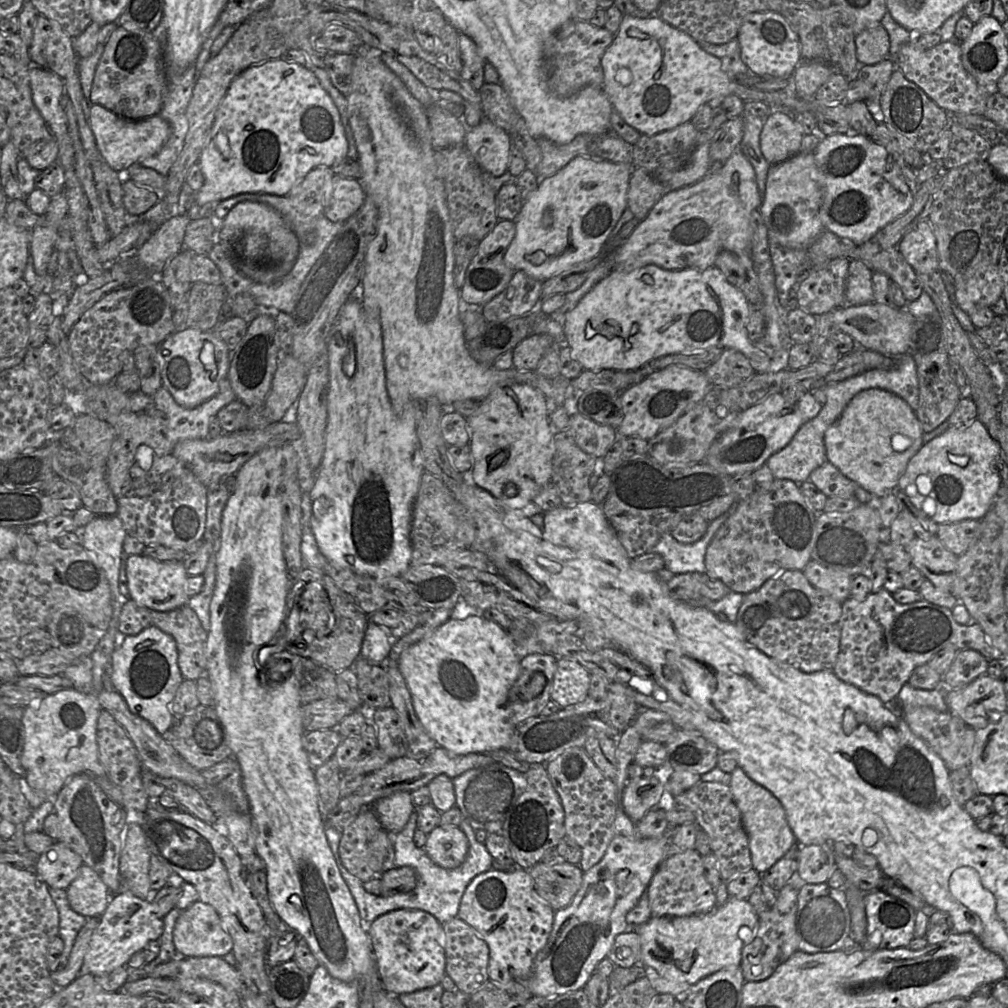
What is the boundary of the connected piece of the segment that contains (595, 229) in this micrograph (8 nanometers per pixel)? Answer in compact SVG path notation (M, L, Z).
M580 155L555 174L540 180L537 189L523 201L514 220L515 235L503 256L504 263L513 271L523 271L528 276L544 282L601 254L606 250L610 234L627 208L631 176L631 164L613 163Z

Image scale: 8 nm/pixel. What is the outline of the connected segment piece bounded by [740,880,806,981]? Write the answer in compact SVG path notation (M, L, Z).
M791 880L778 892L774 905L764 913L759 914L758 929L754 938L742 949L740 967L747 981L762 981L769 977L775 969L798 949L796 931L796 912L798 891L806 883L803 880Z

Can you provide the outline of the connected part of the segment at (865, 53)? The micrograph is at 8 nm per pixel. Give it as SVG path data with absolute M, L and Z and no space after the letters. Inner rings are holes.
M872 25L855 36L856 56L861 64L873 65L889 57L890 39L881 25Z

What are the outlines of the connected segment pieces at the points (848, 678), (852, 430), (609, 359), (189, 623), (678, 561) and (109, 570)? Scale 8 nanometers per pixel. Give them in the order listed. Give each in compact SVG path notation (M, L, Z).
M882 588L862 601L849 597L842 603L840 649L833 672L842 681L877 696L884 704L891 703L913 670L944 648L972 649L988 661L999 657L982 627L972 619L966 625L959 624L949 608L926 600L900 604Z
M869 388L856 394L839 418L826 430L824 445L827 461L837 467L841 473L870 492L875 499L881 499L898 485L910 459L924 445L924 431L917 418L916 411L897 394L880 388Z
M646 265L632 270L615 268L584 296L573 310L563 316L565 344L570 347L573 357L582 365L583 369L589 371L601 371L606 369L615 371L636 371L648 362L663 356L717 347L723 350L733 349L743 353L749 359L756 373L766 373L770 371L772 359L749 340L746 330L749 313L749 303L744 294L738 288L730 284L722 271L716 266L711 266L707 269L690 268L682 270L666 270L657 265Z
M185 605L168 612L150 610L151 623L161 631L171 635L177 644L178 665L184 679L197 681L199 677L206 673L206 646L208 632L204 630L202 624L189 606Z
M734 503L724 514L709 522L704 536L692 543L678 542L671 533L663 534L652 552L660 554L665 562L665 569L675 575L688 572L706 573L705 555L707 547L720 526L736 511Z
M117 514L96 516L83 529L78 529L75 533L81 538L81 545L95 558L96 562L105 573L111 594L113 595L113 611L121 611L124 597L119 591L119 570L124 553L124 539L128 536L121 519Z

